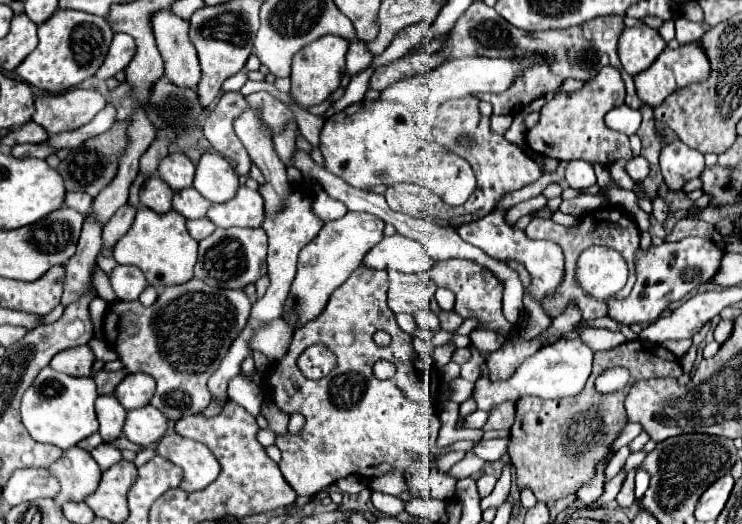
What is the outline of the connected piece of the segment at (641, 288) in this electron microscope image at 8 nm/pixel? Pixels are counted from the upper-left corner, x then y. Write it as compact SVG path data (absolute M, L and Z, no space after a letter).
M690 236L680 242L662 242L660 246L650 246L648 252L636 252L636 284L628 298L610 304L608 316L626 326L630 324L650 324L654 322L672 302L682 300L694 288L706 284L720 266L722 252L712 244L712 240Z

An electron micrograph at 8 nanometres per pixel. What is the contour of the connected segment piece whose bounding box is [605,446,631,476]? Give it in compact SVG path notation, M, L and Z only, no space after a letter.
M628 446L622 447L607 465L605 470L606 476L616 476L622 470L630 453Z

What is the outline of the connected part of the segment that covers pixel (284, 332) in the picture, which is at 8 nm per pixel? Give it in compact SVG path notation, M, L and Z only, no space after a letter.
M276 320L268 324L268 328L262 328L252 338L252 350L260 350L266 354L270 364L278 364L282 356L288 354L290 342L292 342L292 328L284 320Z

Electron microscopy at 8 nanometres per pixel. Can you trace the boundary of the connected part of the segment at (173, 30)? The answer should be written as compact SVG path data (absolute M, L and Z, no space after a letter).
M158 10L152 16L152 30L164 60L164 76L176 86L196 86L200 80L200 64L196 48L188 40L190 22L172 10Z

